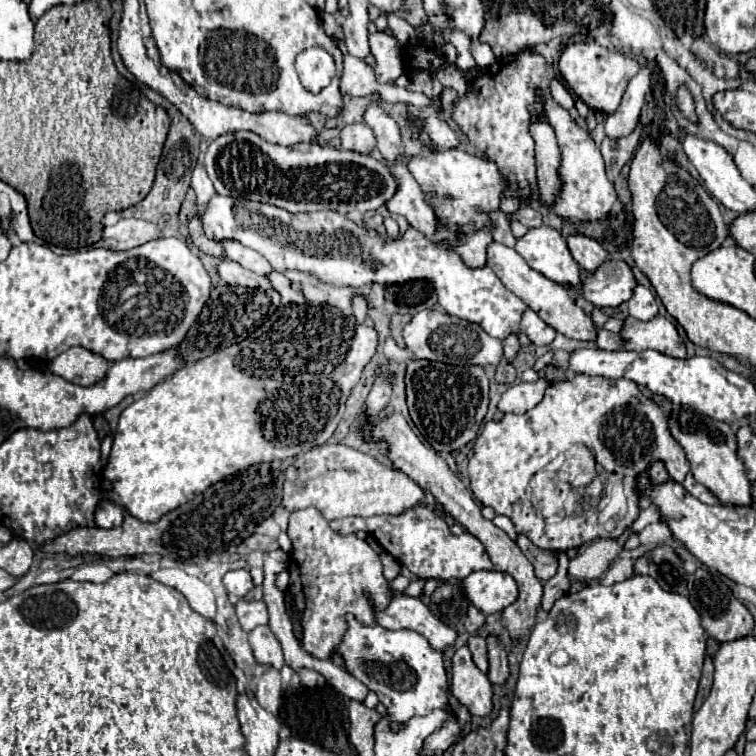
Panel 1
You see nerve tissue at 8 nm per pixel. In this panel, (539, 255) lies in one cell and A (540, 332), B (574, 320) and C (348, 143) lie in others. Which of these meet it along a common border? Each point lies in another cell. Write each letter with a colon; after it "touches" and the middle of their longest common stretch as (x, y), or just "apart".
A: apart
B: touches (539, 271)
C: apart

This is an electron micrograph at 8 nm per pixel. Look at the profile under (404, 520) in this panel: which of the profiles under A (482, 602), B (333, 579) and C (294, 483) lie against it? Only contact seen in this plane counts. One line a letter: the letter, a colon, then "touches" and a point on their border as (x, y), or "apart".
A: touches (475, 571)
B: touches (337, 532)
C: touches (375, 515)

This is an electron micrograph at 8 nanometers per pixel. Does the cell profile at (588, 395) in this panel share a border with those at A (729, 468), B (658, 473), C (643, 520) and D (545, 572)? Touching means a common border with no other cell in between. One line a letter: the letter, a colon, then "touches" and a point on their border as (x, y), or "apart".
A: touches (671, 432)
B: touches (663, 465)
C: touches (636, 517)
D: touches (537, 545)

